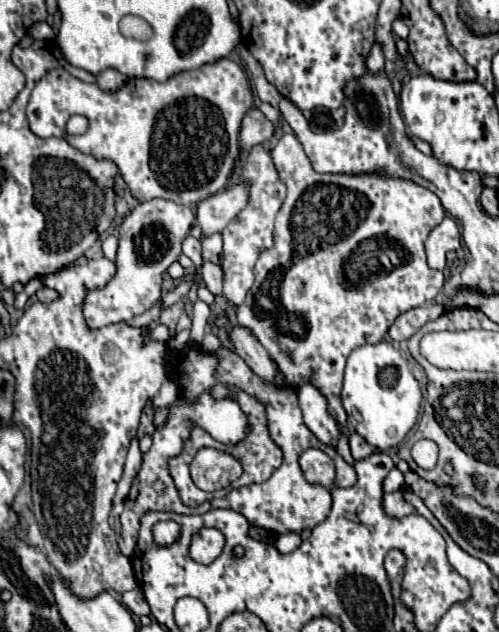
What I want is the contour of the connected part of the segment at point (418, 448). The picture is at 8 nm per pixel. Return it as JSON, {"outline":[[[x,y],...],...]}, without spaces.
{"outline":[[[422,439],[420,443],[412,445],[412,457],[422,469],[432,469],[438,459],[438,445],[428,439]]]}

